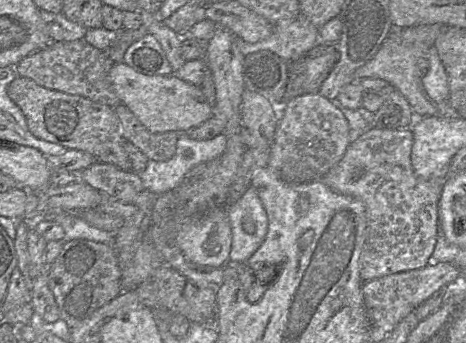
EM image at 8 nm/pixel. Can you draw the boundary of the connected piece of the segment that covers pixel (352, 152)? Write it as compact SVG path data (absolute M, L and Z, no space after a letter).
M371 127L356 141L349 143L343 158L321 179L333 191L360 200L366 207L367 236L359 259L359 272L364 282L423 268L429 264L434 251L438 236L438 203L447 177L424 180L416 176L411 163L413 142L410 128Z

